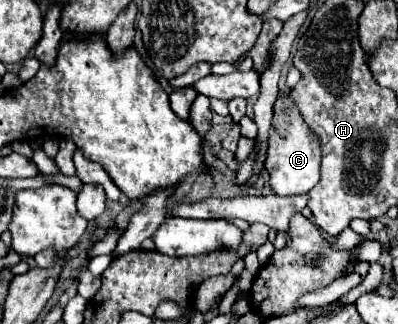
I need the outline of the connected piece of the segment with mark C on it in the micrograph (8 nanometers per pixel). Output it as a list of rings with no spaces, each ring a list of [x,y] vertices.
[[[278,93],[274,103],[274,117],[270,127],[270,147],[266,157],[266,171],[270,173],[270,187],[276,195],[302,195],[308,193],[320,179],[320,141],[318,135],[302,121],[294,101],[288,93]]]

